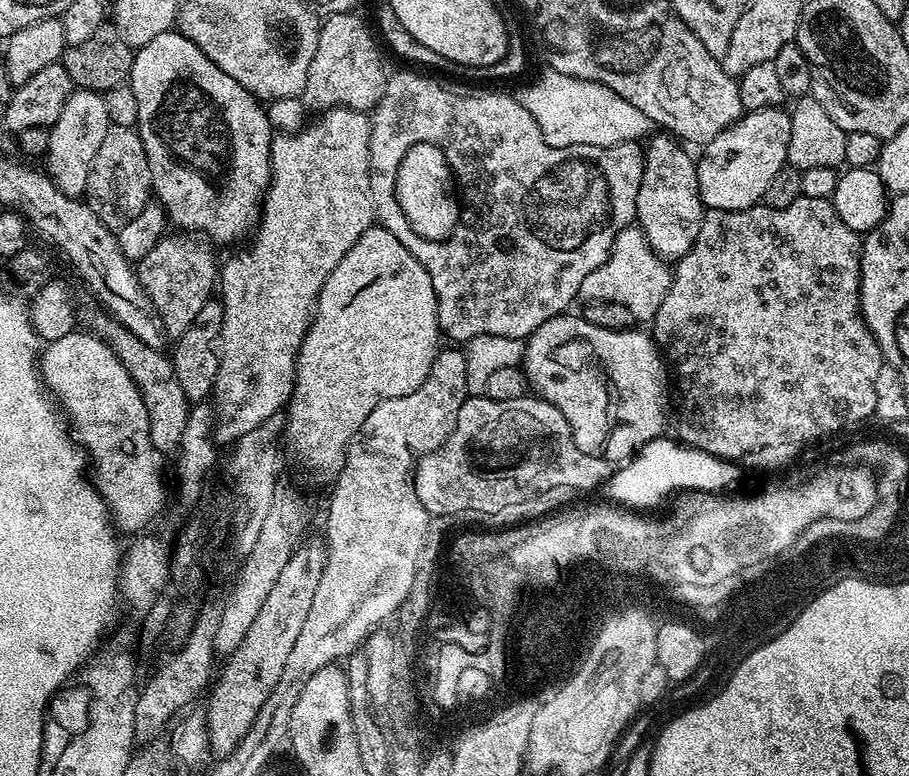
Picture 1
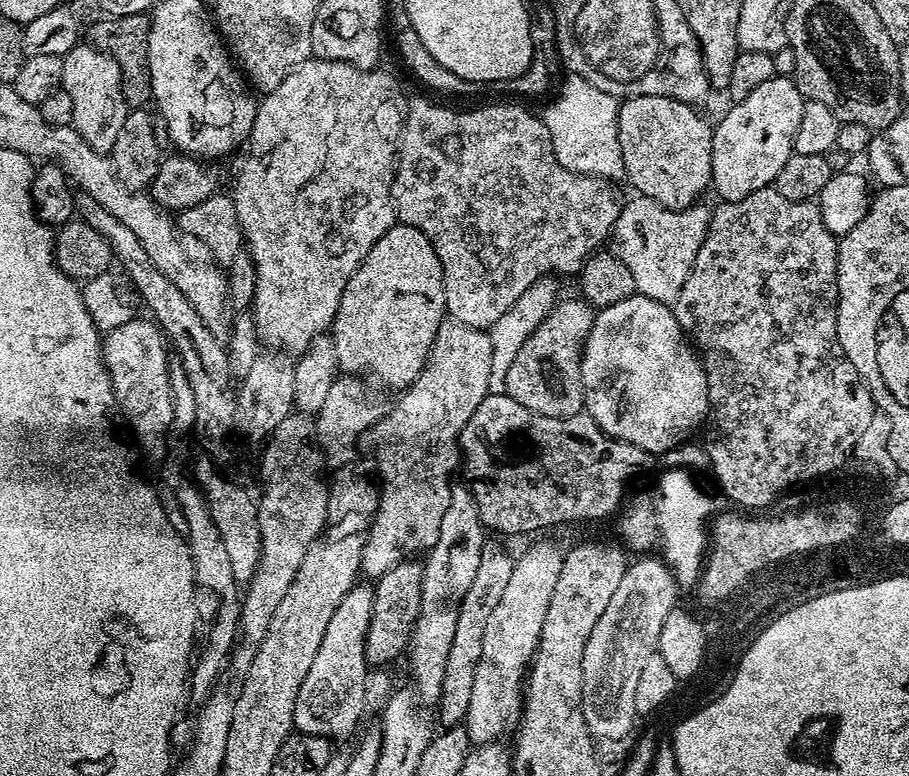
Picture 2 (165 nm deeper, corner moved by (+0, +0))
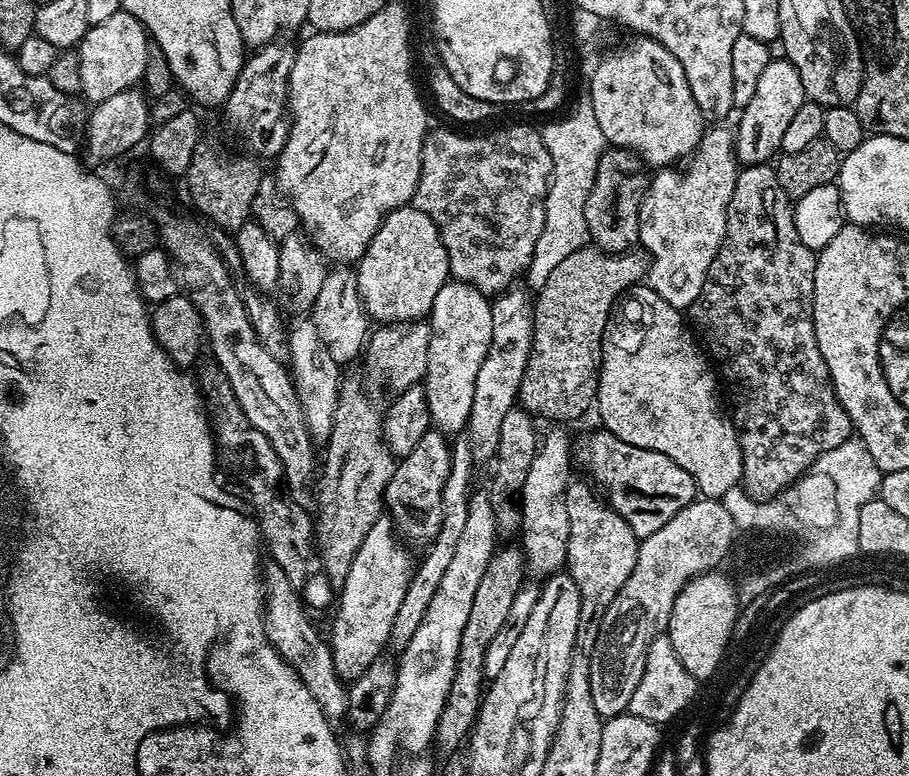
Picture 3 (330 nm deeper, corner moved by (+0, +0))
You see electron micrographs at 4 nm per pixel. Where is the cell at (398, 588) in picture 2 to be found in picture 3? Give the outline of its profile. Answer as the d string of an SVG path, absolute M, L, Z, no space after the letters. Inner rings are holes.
M429 430L422 434L422 439L414 445L414 450L397 459L394 474L384 488L387 511L392 511L391 519L409 545L429 545L442 527L443 484L450 475L452 447L449 437L439 430Z

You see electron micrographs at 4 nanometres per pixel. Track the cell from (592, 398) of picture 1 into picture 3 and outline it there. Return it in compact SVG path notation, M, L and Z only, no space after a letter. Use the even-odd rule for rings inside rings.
M647 286L633 287L617 303L609 315L602 338L600 381L596 387L594 412L604 423L601 424L603 431L622 438L622 442L630 442L630 446L658 450L658 454L666 454L666 458L678 462L678 466L694 478L701 497L723 498L742 480L740 434L735 423L729 417L727 420L720 409L720 396L716 393L718 376L709 357L702 351L686 320L684 325L680 316L683 316L681 309L670 306L670 302Z

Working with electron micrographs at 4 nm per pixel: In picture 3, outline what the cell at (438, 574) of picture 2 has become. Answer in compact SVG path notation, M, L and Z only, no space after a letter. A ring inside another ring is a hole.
M513 286L508 291L499 293L492 300L494 330L490 338L490 350L486 350L486 358L478 370L478 378L474 380L474 402L470 406L466 429L476 462L491 461L495 457L501 423L510 409L517 407L526 362L532 349L533 303L533 297L527 296L520 286Z

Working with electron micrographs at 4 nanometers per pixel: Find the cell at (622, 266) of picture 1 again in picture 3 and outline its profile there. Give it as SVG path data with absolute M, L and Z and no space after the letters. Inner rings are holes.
M712 126L705 131L695 152L683 165L684 172L675 167L659 169L651 177L648 192L640 207L640 244L650 257L647 287L652 288L670 306L681 310L691 309L692 303L702 294L702 286L708 280L708 271L716 263L718 250L724 244L728 203L734 194L738 161L736 158L736 137L731 127Z

